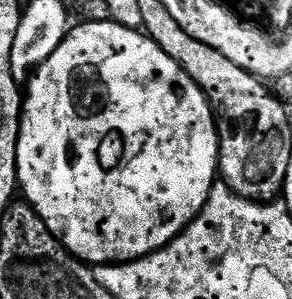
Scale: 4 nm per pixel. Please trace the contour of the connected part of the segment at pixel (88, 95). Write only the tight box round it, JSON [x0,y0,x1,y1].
[16,20,220,267]

